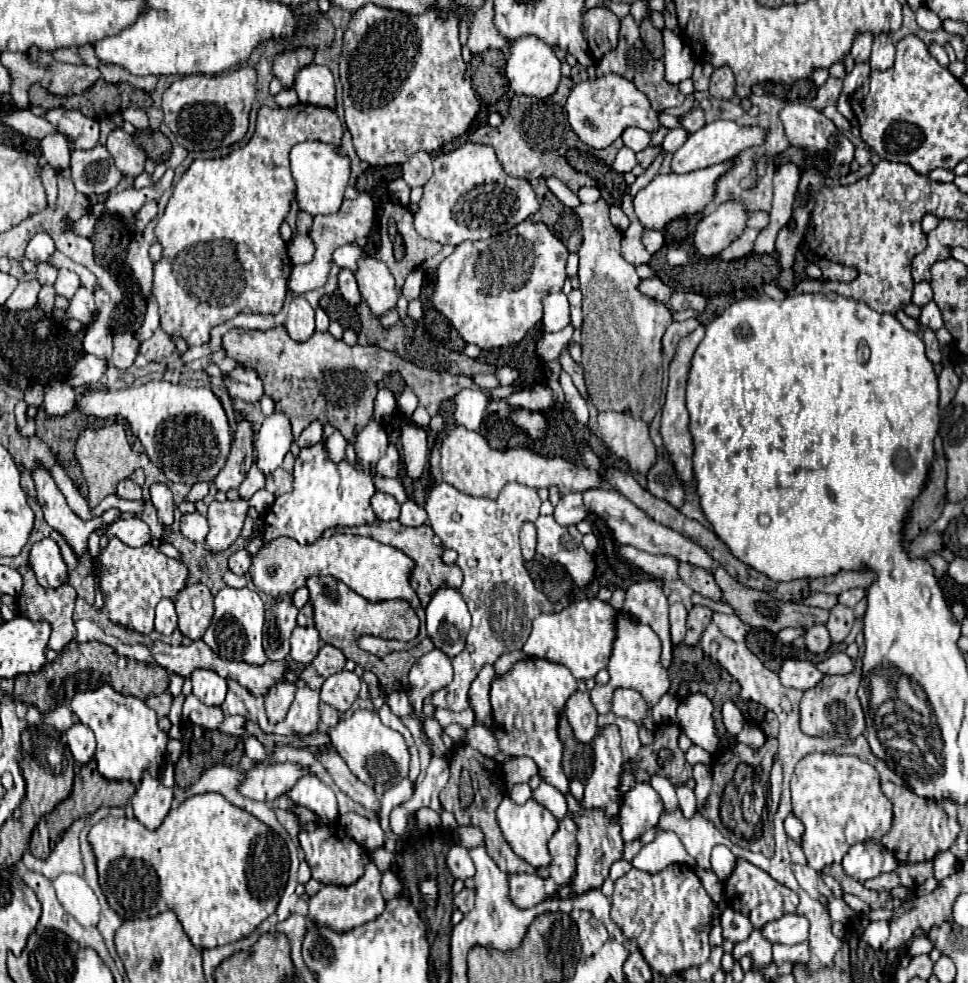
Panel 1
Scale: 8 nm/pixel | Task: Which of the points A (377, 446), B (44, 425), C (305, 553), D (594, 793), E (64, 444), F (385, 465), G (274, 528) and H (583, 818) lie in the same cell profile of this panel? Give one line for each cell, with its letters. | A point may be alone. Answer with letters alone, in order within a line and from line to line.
A
B E
C
D
F
G
H

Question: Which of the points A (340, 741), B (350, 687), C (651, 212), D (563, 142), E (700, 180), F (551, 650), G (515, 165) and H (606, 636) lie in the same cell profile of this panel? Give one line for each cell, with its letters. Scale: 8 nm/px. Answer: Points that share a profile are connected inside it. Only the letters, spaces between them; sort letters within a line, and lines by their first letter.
A
B
C E
D G
F H

